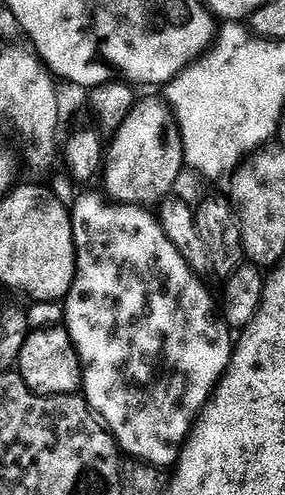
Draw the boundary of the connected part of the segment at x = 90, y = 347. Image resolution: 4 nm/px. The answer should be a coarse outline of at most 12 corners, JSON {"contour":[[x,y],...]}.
{"contour":[[71,205],[83,396],[173,467],[233,358],[148,208]]}

